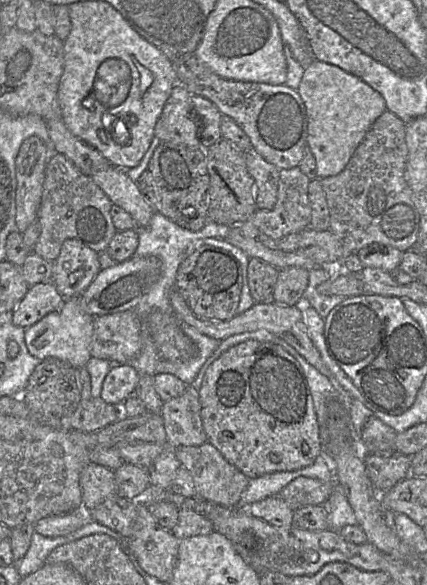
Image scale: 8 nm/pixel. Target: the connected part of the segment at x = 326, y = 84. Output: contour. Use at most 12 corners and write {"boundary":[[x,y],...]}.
{"boundary":[[317,59],[297,92],[316,179],[344,170],[385,99]]}

